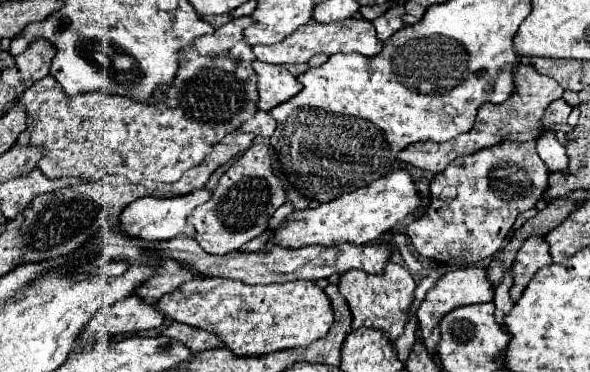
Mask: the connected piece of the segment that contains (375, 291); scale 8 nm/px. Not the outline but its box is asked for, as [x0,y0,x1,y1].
[339,261,417,341]

